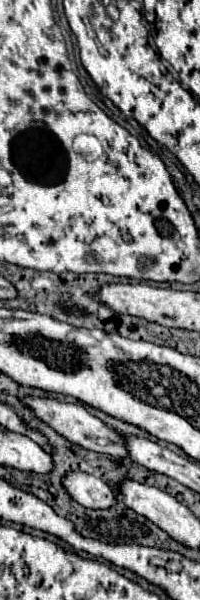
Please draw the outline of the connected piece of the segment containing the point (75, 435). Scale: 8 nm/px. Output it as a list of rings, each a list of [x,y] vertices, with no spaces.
[[[22,396],[20,402],[26,404],[26,408],[30,408],[42,422],[46,422],[52,430],[62,434],[72,444],[78,444],[86,450],[118,456],[118,458],[128,456],[120,432],[116,432],[114,428],[108,428],[102,420],[92,416],[82,404],[68,404],[68,402],[60,402],[60,400],[54,400],[54,398],[38,398],[38,396]]]

